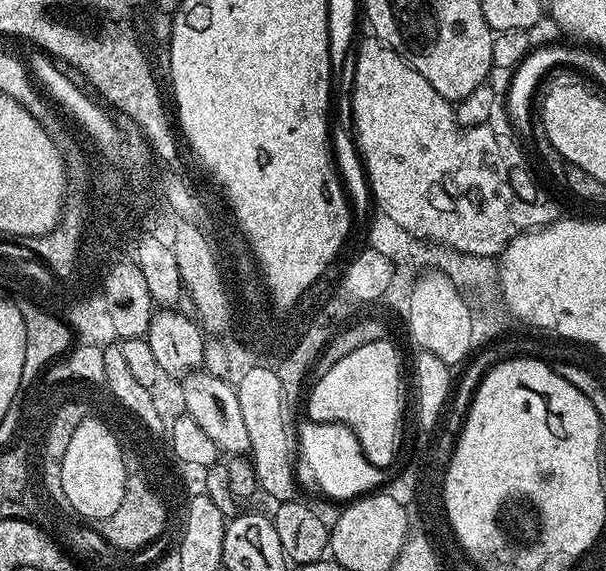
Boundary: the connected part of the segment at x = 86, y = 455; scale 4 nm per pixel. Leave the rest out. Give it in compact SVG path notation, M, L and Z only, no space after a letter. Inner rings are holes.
M84 423L76 431L75 439L72 439L71 447L66 449L62 460L62 486L69 506L84 521L109 518L122 504L127 484L124 454L116 450L112 436L99 423Z

